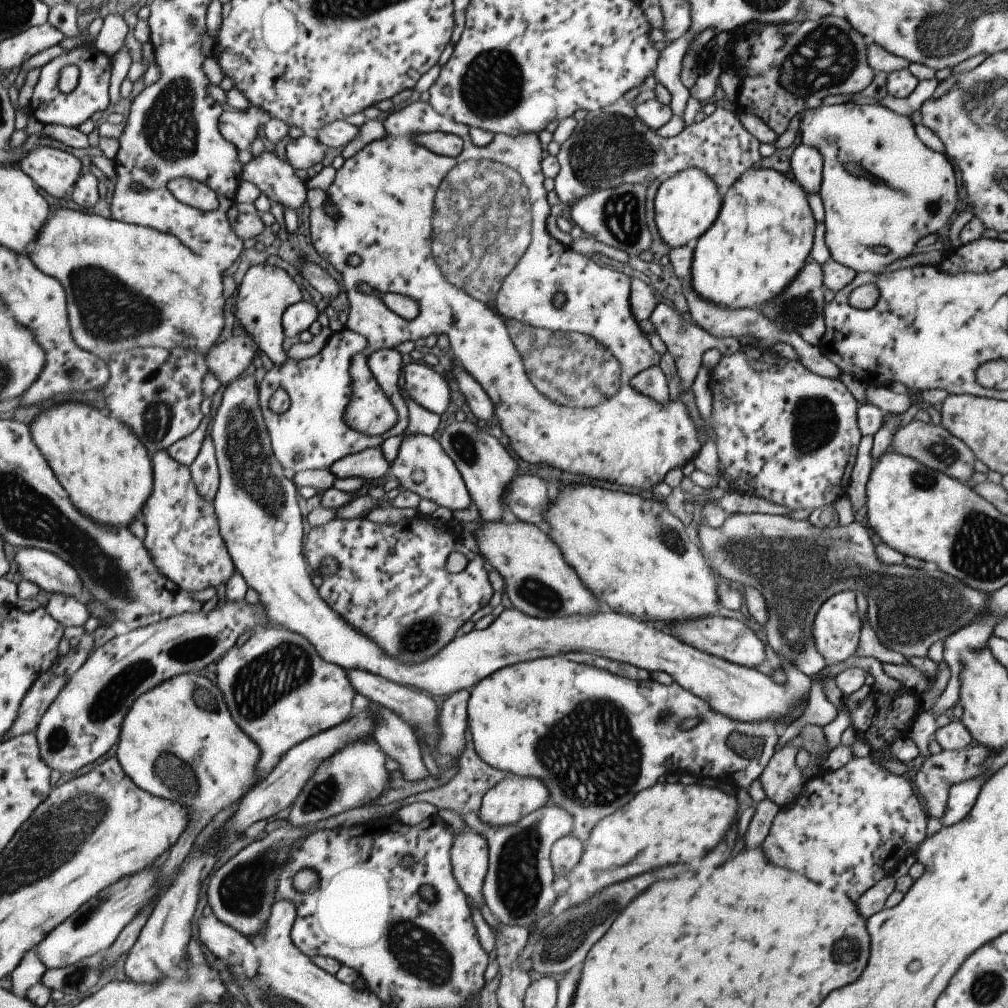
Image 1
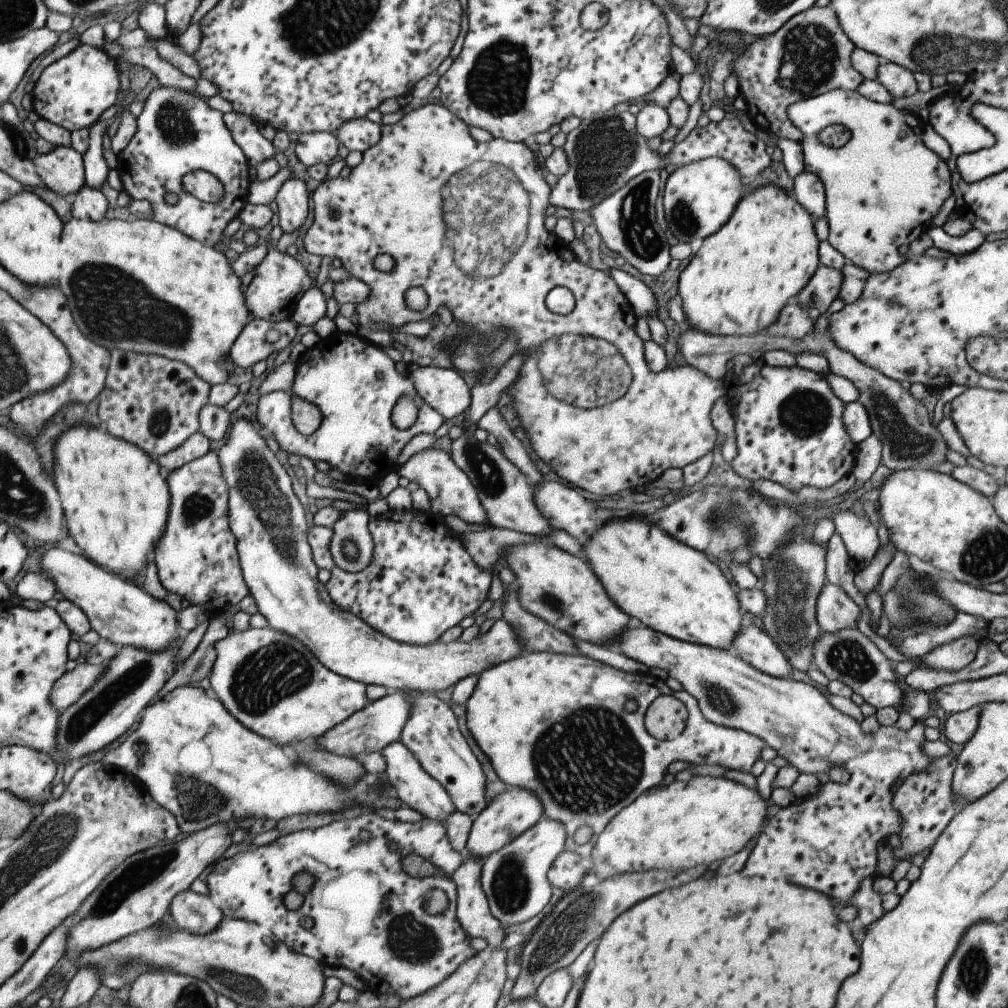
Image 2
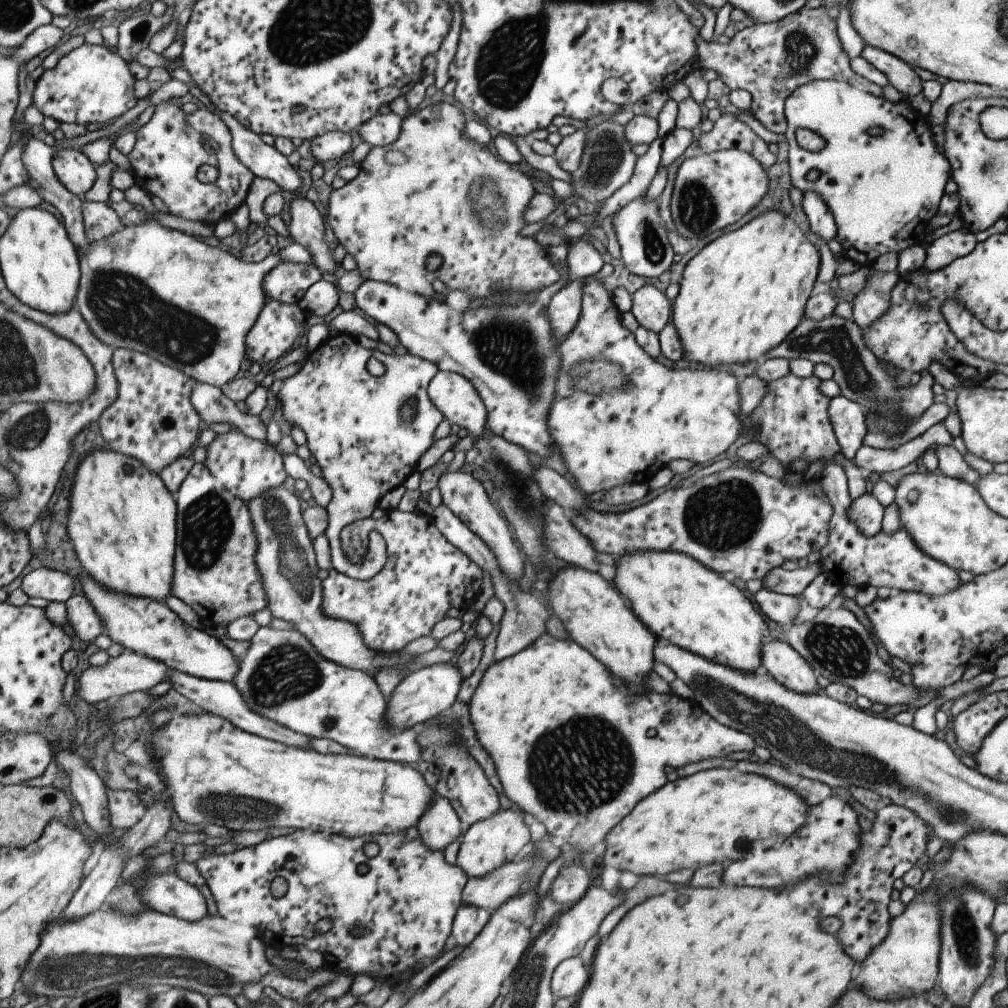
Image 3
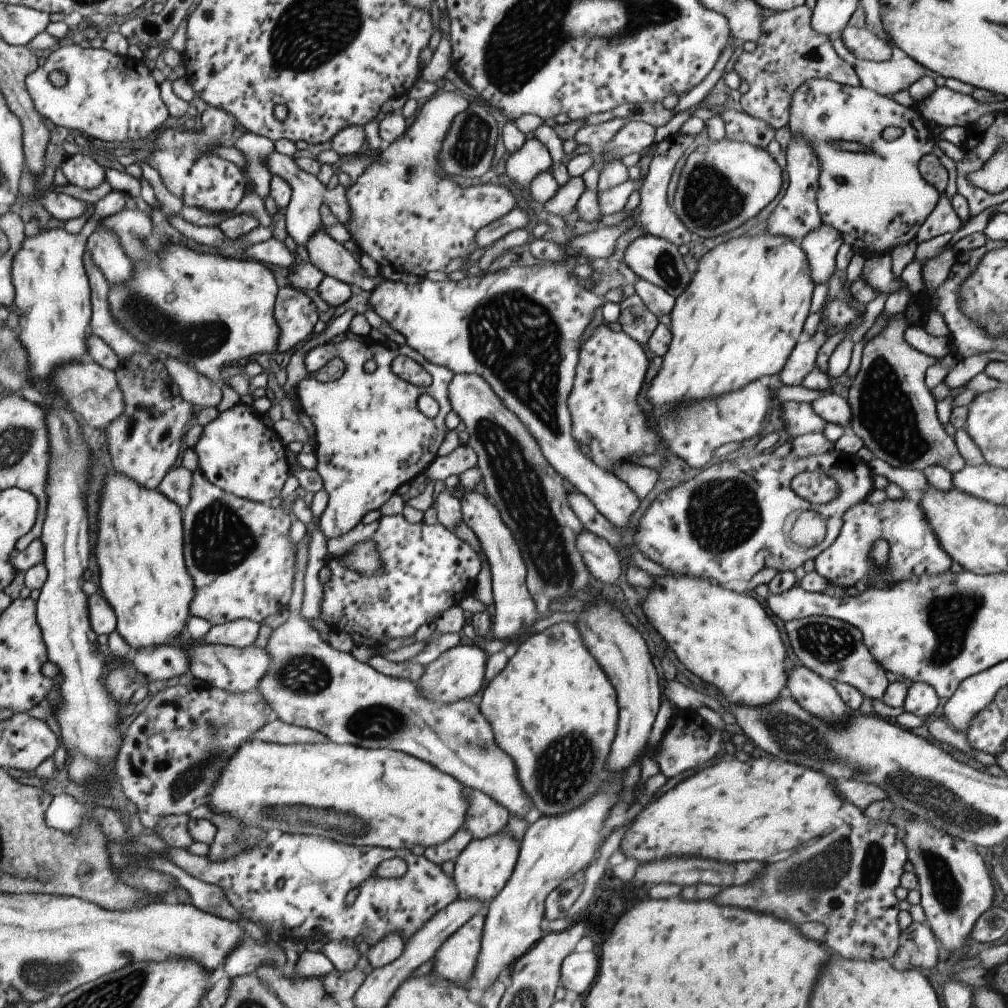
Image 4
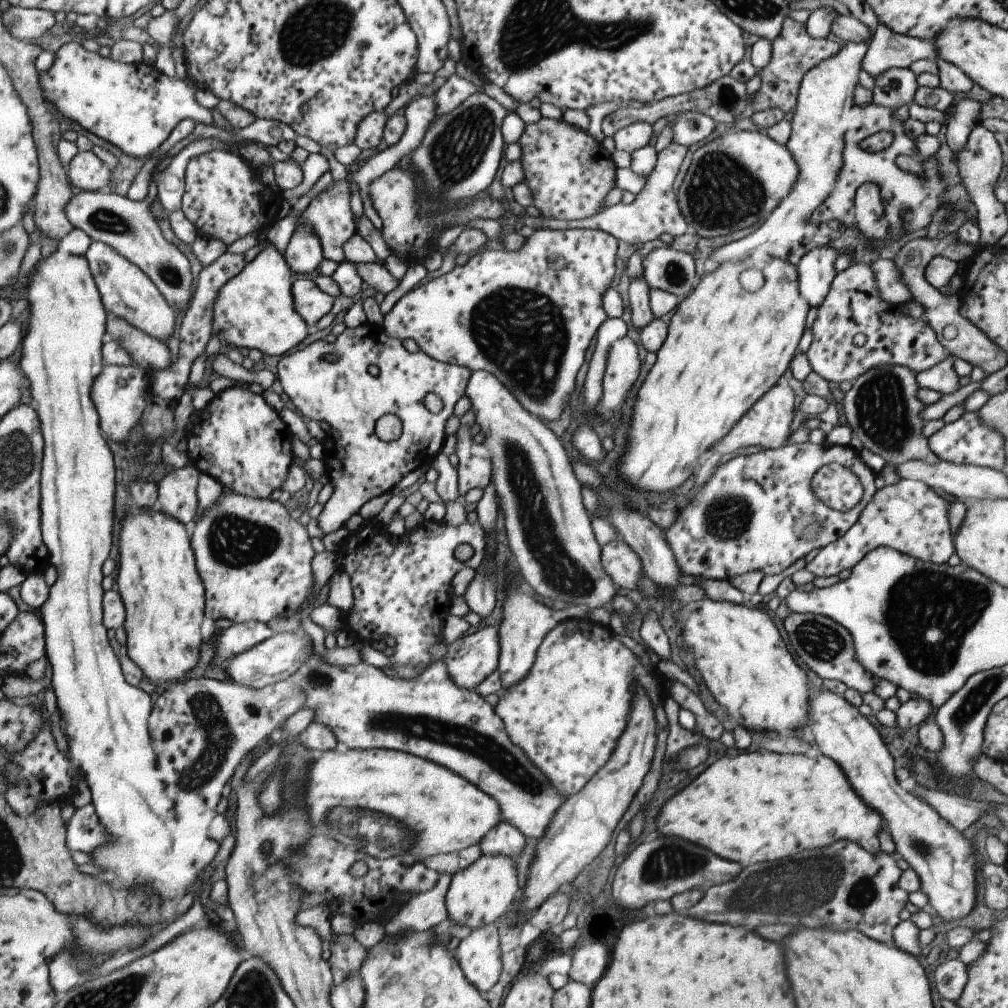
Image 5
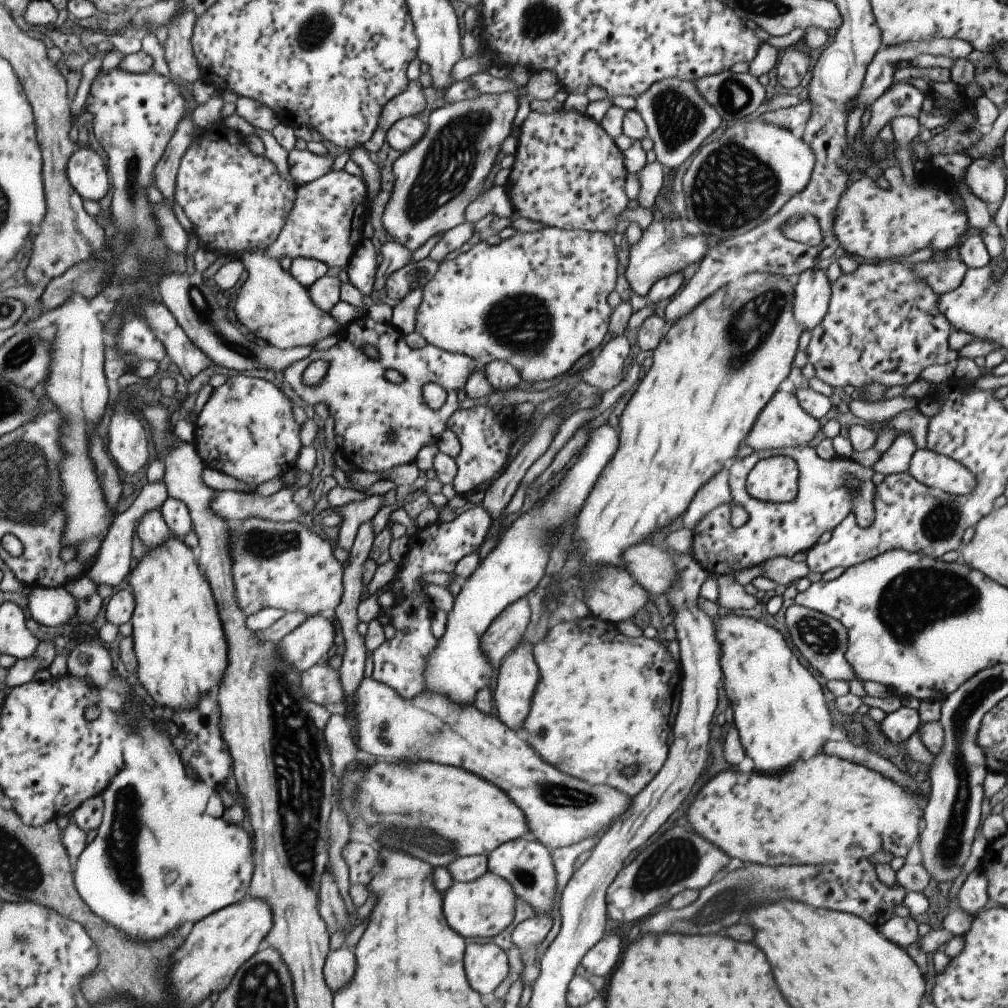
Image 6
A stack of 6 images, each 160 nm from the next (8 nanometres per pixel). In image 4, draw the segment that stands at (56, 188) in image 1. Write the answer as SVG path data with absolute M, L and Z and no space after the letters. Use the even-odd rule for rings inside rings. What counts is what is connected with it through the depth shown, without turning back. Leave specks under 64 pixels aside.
M87 155L65 156L60 165L68 185L93 189L105 181L104 168Z

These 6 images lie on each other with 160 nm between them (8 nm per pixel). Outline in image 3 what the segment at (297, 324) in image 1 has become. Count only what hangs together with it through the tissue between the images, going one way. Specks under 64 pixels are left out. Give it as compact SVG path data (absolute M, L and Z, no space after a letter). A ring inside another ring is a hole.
M320 279L303 294L296 304L299 310L303 310L307 315L325 316L338 304L338 291L339 288L333 279L330 282Z

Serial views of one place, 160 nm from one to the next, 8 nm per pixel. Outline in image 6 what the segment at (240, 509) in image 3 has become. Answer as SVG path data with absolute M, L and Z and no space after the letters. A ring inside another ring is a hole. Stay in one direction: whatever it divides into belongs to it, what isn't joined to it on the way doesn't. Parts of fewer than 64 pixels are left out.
M258 518L230 523L230 570L237 608L247 617L261 608L333 617L342 595L341 563L333 558L325 539L299 522Z

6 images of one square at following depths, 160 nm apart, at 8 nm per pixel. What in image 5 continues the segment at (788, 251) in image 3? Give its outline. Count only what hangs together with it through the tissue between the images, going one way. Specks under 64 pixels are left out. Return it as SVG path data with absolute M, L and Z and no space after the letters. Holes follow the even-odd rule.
M759 255L758 259L761 260L761 274L763 274L763 286L757 289L747 290L747 288L741 288L739 284L739 274L745 270L745 268L751 268L751 258L745 258L745 260L739 260L735 264L729 264L725 262L723 266L710 267L705 276L693 286L689 294L685 295L679 300L669 325L666 326L666 338L663 340L663 344L659 346L659 350L655 352L655 363L651 366L651 370L645 376L637 396L633 402L631 413L633 414L633 422L631 422L631 432L629 432L629 438L627 438L627 448L623 452L623 456L619 456L619 472L625 480L629 480L631 486L635 488L641 488L641 490L651 490L651 492L667 492L667 490L673 490L677 488L693 470L693 464L697 460L699 454L703 454L713 442L717 442L725 432L729 432L737 420L741 419L741 416L745 415L745 412L769 390L775 386L777 380L787 370L792 357L796 354L797 344L804 331L805 318L809 309L809 304L805 298L799 296L797 290L797 272L796 266L789 264L787 260L781 260L781 258L771 258L771 256Z

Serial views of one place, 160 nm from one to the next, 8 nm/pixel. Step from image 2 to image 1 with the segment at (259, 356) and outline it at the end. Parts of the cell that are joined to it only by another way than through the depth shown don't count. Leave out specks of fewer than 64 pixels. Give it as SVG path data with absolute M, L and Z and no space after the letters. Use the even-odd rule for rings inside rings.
M235 331L230 338L214 344L204 354L206 370L220 384L226 385L243 374L257 350L257 345L247 333Z

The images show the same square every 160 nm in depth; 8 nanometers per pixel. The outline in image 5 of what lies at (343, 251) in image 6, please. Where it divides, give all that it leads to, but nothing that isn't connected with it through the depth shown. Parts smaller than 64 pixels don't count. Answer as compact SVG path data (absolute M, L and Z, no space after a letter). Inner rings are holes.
M347 178L337 180L315 195L294 222L293 230L297 230L301 224L305 224L309 228L309 232L315 234L315 238L320 244L322 258L332 260L337 265L344 261L341 246L355 234L349 197L350 184Z

